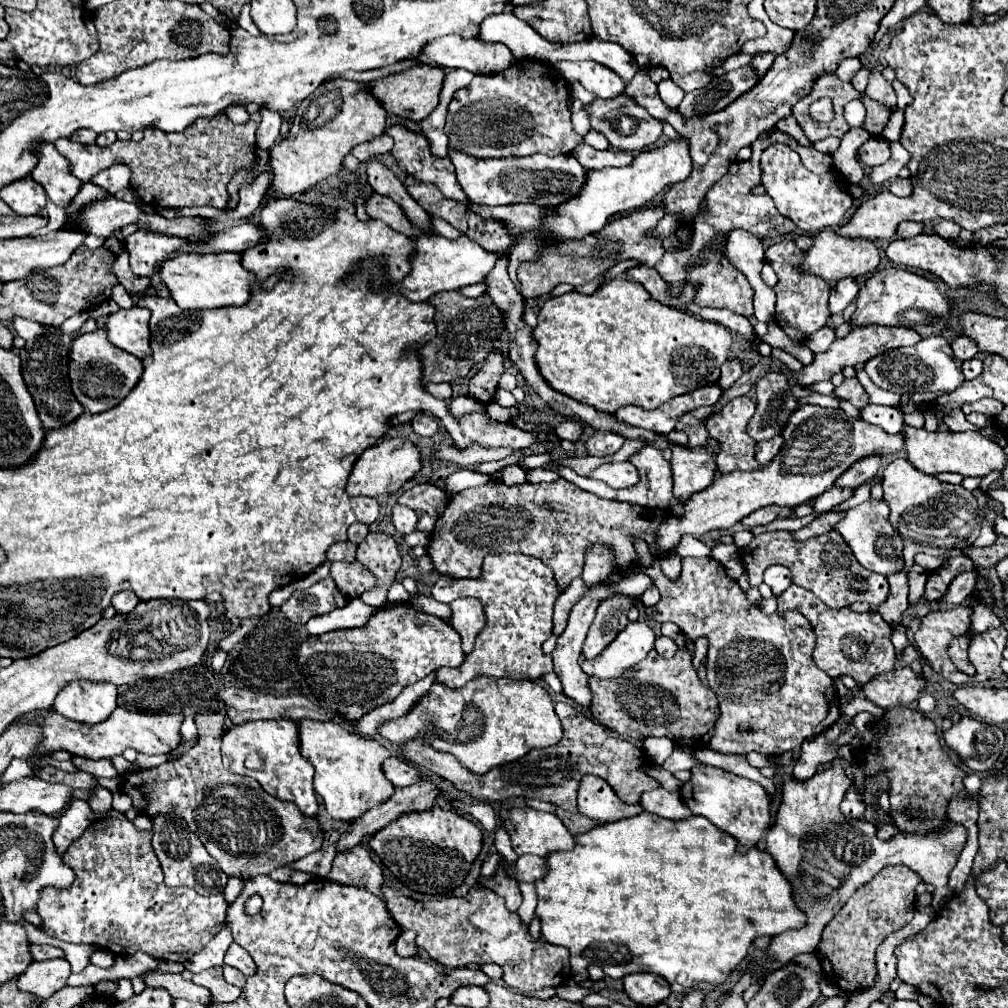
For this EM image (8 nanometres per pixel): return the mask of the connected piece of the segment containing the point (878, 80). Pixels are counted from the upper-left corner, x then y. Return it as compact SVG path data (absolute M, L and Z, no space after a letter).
M871 70L871 74L869 74L869 84L867 84L867 90L865 90L865 94L869 96L869 98L873 98L873 100L879 100L881 104L885 104L885 106L889 106L889 108L893 108L895 106L895 90L891 88L891 82L887 82L885 78L883 78L883 74L879 72L879 70Z

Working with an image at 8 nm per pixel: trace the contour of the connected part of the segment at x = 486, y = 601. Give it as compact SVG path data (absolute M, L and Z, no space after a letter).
M487 554L481 566L481 574L477 578L461 578L461 580L453 580L453 578L439 578L433 588L433 598L437 602L450 604L452 601L461 597L475 597L481 600L481 604L485 606L485 614L487 614L487 626L483 628L483 634L479 634L477 642L475 642L475 650L465 658L465 662L459 668L437 668L435 670L435 682L447 686L447 688L461 688L465 686L465 682L479 678L479 676L487 676L487 678L509 678L509 680L537 680L539 676L543 676L545 672L551 672L551 656L545 656L541 650L541 644L551 636L551 628L553 628L553 604L557 600L557 596L561 594L553 572L541 564L539 558L533 556L525 556L525 554Z

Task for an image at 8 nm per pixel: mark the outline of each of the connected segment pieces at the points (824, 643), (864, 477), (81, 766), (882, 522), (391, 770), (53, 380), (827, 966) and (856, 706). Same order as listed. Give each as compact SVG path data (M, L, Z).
M791 584L779 598L779 612L795 610L803 612L807 620L813 624L817 634L817 646L813 652L815 664L829 674L831 678L849 674L857 684L865 684L877 674L883 674L887 670L893 670L895 664L895 648L891 644L891 626L883 620L879 612L853 612L851 608L827 608L817 596L811 592Z
M869 454L861 460L857 460L855 464L851 464L851 468L847 468L847 472L843 472L843 476L839 476L839 480L835 484L857 488L857 486L875 478L875 474L879 470L879 464L881 464L881 456L879 454Z
M73 756L71 762L73 762L73 766L75 766L79 772L89 772L89 774L93 774L93 776L97 776L97 778L117 778L117 776L119 776L119 774L115 772L111 760L97 760L97 762L95 762L95 760L83 760L83 758Z
M867 500L857 508L847 510L845 518L835 526L835 530L843 536L843 540L853 550L859 564L871 572L877 572L881 576L891 576L899 570L903 570L903 540L893 530L889 522L889 506L885 500Z
M391 756L383 762L383 774L385 778L395 786L411 786L417 782L419 778L419 770L411 764L407 764L403 758L399 756Z
M87 320L75 334L57 334L59 326L49 326L51 334L45 334L37 340L29 340L23 348L21 348L21 370L23 370L23 378L25 384L35 400L39 418L45 426L45 430L57 430L63 428L71 422L75 422L81 414L83 414L83 406L77 402L77 398L71 392L71 382L67 376L67 366L69 366L69 352L71 352L71 344L77 336L87 334L87 332L95 332L97 324L95 320Z
M907 866L883 868L867 888L861 888L847 900L843 910L823 930L817 956L821 960L823 976L841 988L845 994L853 994L875 984L875 950L895 930L907 926L915 912L915 886L921 876Z
M855 696L847 706L843 706L843 714L847 716L847 718L853 718L853 716L857 716L859 712L869 712L871 716L875 716L875 718L881 718L883 716L883 708L877 708L871 700L867 700L865 696Z

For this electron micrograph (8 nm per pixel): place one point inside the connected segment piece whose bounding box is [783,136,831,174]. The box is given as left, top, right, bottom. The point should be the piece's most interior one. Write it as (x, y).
(817, 162)

